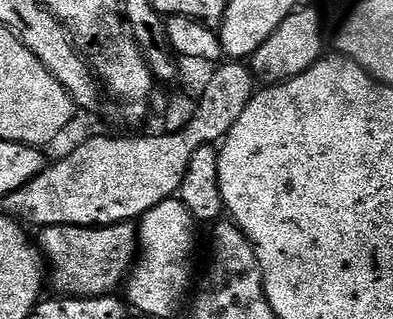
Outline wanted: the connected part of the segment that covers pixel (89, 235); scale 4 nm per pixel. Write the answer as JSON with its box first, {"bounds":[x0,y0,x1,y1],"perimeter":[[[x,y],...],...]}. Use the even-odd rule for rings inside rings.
{"bounds":[38,222,138,299],"perimeter":[[[135,222],[130,223],[115,223],[109,227],[63,227],[62,225],[54,225],[53,227],[43,228],[38,235],[38,246],[46,260],[47,270],[50,272],[50,287],[52,283],[53,292],[59,293],[64,297],[73,299],[101,299],[103,295],[110,295],[120,290],[125,286],[126,280],[138,258],[138,227]]]}

